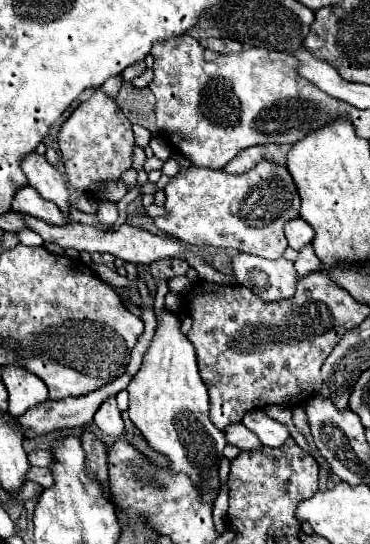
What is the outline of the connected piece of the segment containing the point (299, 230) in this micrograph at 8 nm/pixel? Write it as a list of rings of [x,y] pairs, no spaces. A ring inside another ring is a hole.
[[[293,219],[285,225],[285,235],[289,241],[289,247],[293,247],[295,251],[299,251],[301,247],[309,245],[315,237],[315,231],[309,223],[305,223],[303,219]]]

